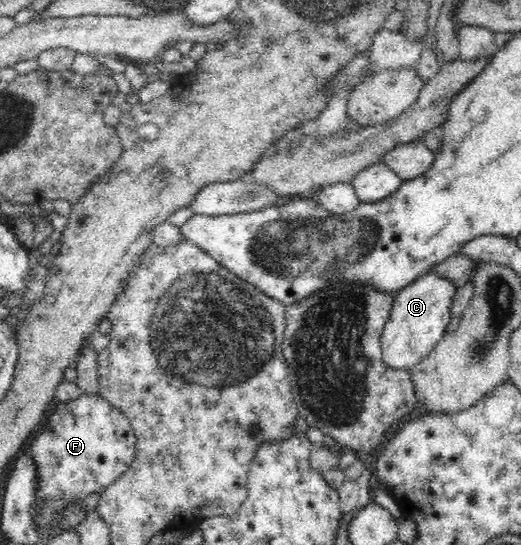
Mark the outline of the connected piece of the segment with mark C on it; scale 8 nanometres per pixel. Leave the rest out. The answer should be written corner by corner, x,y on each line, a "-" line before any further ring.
428,272
400,290
394,298
390,316
385,322
381,347
383,363
393,369
409,369
421,362
445,337
447,324
451,320
453,296
457,287
449,278
441,277
435,272

